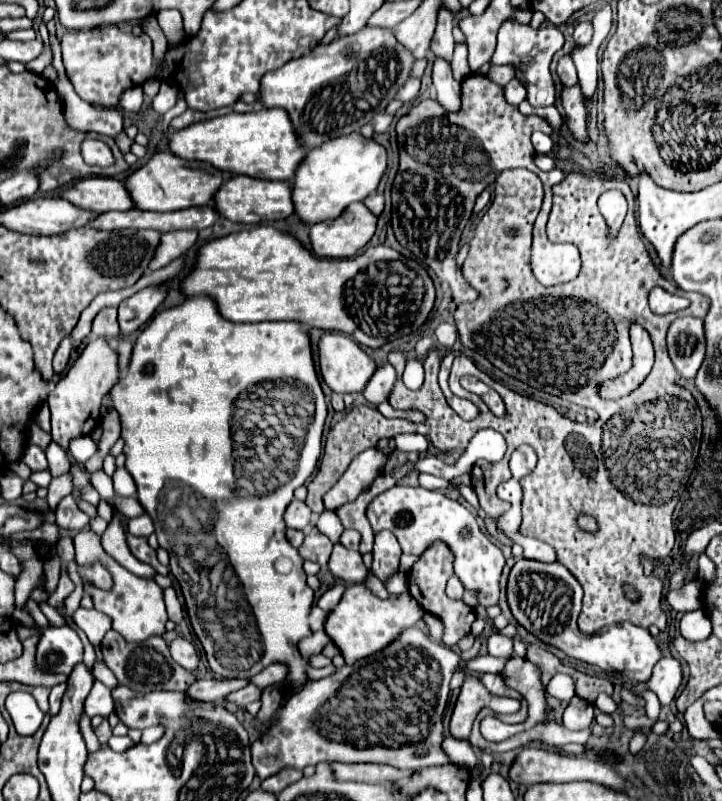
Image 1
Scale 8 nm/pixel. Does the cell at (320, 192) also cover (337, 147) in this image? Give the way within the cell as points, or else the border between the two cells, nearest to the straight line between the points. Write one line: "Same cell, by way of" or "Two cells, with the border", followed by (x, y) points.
Same cell, by way of (316, 176)

